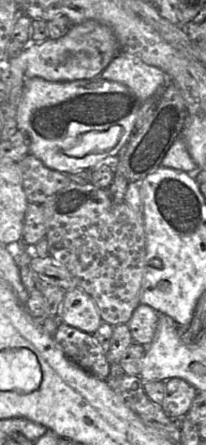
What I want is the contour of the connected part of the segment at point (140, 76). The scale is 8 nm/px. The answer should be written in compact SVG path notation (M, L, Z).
M118 53L99 77L125 85L140 104L168 80L160 68L125 53Z

